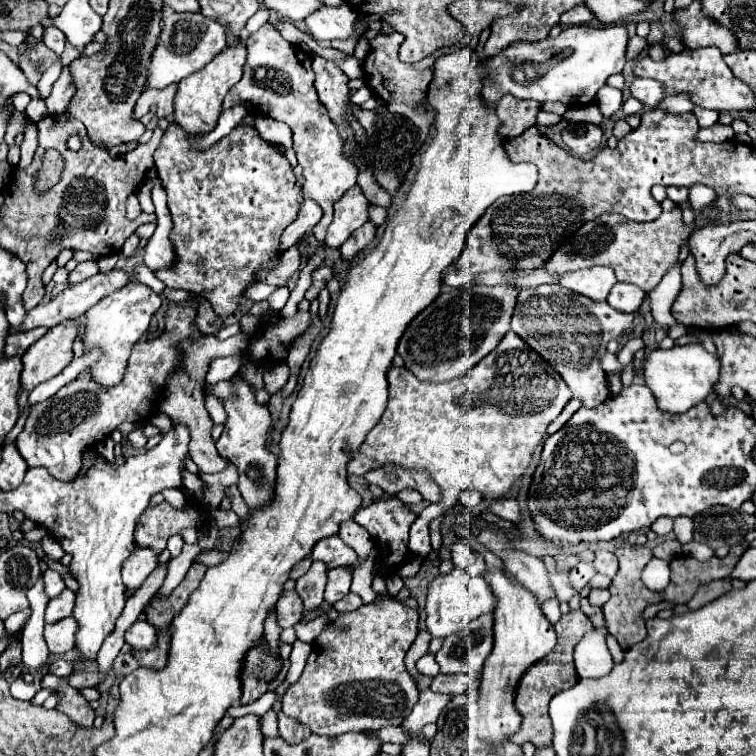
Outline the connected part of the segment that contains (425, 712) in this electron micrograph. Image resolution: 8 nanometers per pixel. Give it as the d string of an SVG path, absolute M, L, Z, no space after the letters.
M423 690L419 694L419 702L415 704L413 712L407 716L407 720L403 720L403 728L413 732L413 734L419 734L421 728L427 724L427 722L435 722L439 712L447 706L447 702L451 700L449 694L439 694L439 692L433 692L433 690Z

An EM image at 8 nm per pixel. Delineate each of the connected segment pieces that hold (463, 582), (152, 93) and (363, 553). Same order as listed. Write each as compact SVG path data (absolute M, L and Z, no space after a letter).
M453 568L451 574L447 576L437 576L429 584L429 594L425 602L425 626L433 638L447 638L459 630L463 630L471 620L477 616L491 612L495 608L497 600L491 590L491 586L483 578L473 578L467 572Z
M177 84L167 86L163 90L155 90L155 88L153 90L145 90L135 102L133 118L139 120L145 114L155 114L157 118L169 118L171 116L171 100L175 96L175 88L177 88Z
M347 520L347 522L341 524L339 538L341 538L345 544L349 544L349 546L357 552L357 564L352 564L350 566L351 570L359 566L363 560L367 560L367 556L369 556L371 550L373 550L371 536L367 536L367 532L363 532L363 528L359 528L359 524L355 524L353 520Z

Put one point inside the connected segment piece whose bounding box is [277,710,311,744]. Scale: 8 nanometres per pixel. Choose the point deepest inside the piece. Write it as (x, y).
(293, 731)

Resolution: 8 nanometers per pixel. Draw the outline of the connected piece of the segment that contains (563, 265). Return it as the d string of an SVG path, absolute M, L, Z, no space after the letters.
M673 208L671 212L663 212L657 220L651 222L633 222L621 214L603 214L591 222L585 222L565 244L561 244L553 256L541 266L541 270L563 274L579 268L593 266L609 266L613 268L617 280L631 282L649 292L655 288L665 270L677 264L681 246L689 238L695 228L707 226L711 220L705 214L699 214L691 226L687 226L681 218L681 208Z

